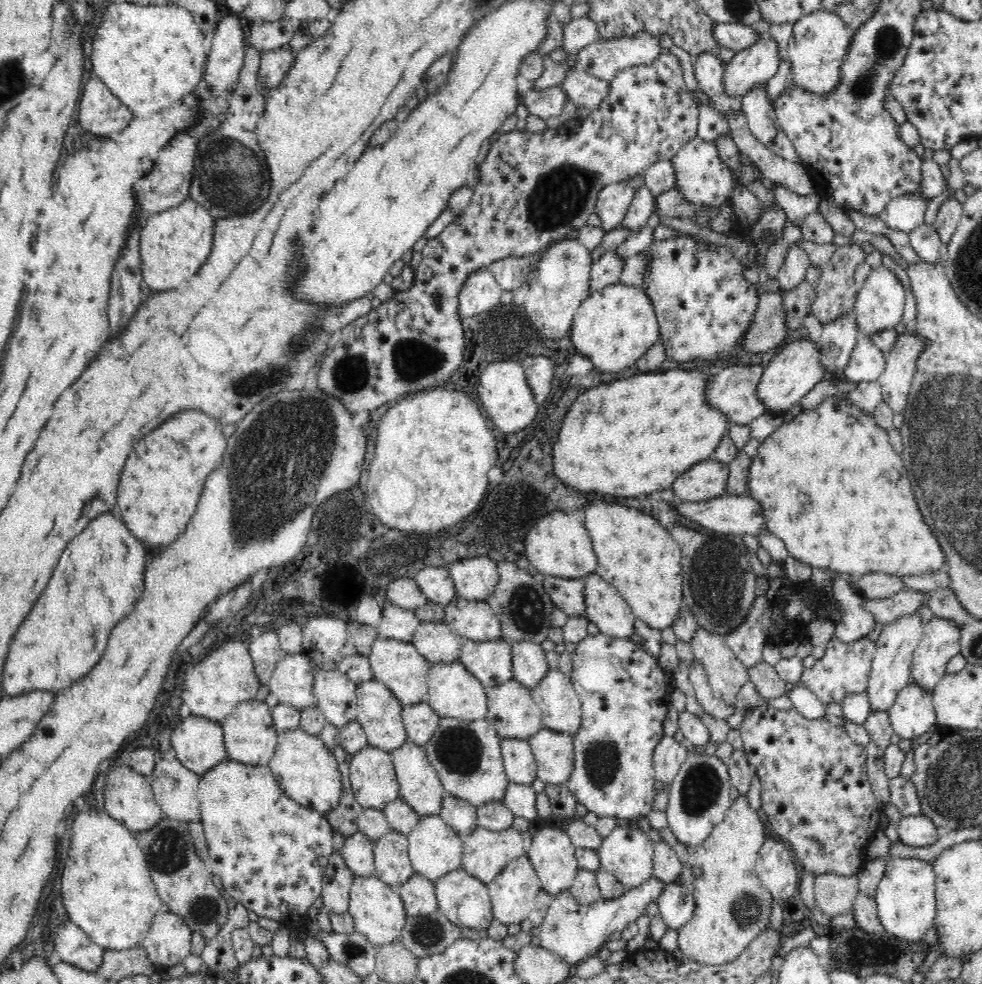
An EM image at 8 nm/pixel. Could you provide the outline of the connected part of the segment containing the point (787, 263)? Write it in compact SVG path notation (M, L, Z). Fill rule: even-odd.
M790 245L789 251L784 258L784 264L780 266L776 274L779 288L788 291L796 288L804 281L806 269L811 266L808 254L798 245Z

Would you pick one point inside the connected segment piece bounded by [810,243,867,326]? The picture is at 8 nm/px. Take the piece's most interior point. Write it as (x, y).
(836, 293)

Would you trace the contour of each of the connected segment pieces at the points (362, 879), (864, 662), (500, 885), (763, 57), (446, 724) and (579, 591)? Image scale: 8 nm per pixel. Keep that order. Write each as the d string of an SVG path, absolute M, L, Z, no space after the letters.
M375 874L356 876L349 895L348 912L352 915L355 929L374 946L399 941L405 925L406 909L397 889L385 884Z
M832 636L824 646L825 655L816 660L811 668L804 668L797 683L806 685L825 705L830 702L841 704L847 694L864 692L871 673L875 643L868 637L856 640L856 642L840 642L835 636Z
M527 854L510 861L506 865L503 872L487 884L490 902L492 903L492 914L502 924L520 924L528 918L530 911L534 910L534 900L542 889Z
M769 35L747 49L736 51L734 58L722 66L722 88L734 98L741 97L751 88L761 86L778 72L781 55L778 44Z
M441 717L436 732L422 747L435 768L445 792L478 807L500 801L506 794L509 780L503 767L501 739L486 718L465 721Z
M550 575L544 577L542 585L553 604L568 617L586 617L583 577L567 579Z

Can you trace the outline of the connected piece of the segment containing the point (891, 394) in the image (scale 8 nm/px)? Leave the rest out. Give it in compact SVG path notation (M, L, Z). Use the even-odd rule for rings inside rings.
M901 326L898 329L896 344L894 344L890 352L886 353L885 370L880 374L880 378L877 381L881 385L881 398L883 402L888 404L888 407L894 412L904 413L910 396L909 390L911 388L911 382L917 370L917 360L927 344L925 344L924 338L916 334L916 331L909 334Z

